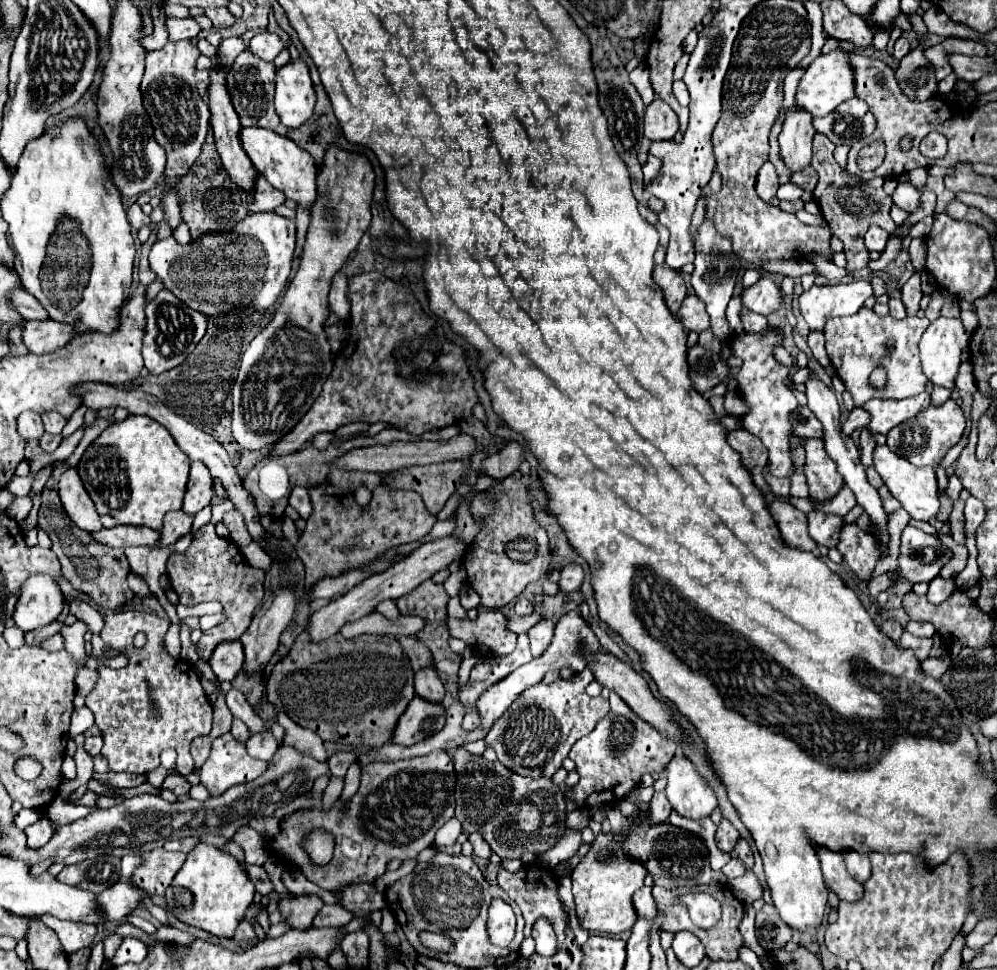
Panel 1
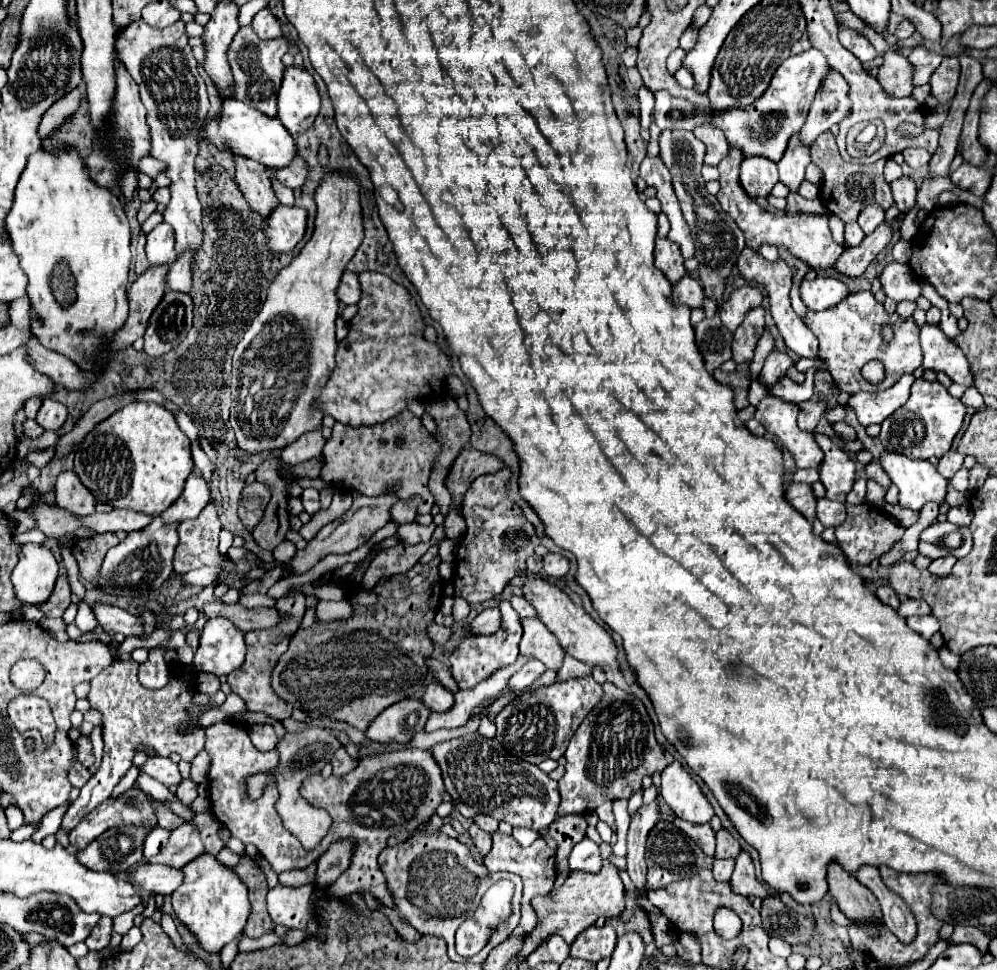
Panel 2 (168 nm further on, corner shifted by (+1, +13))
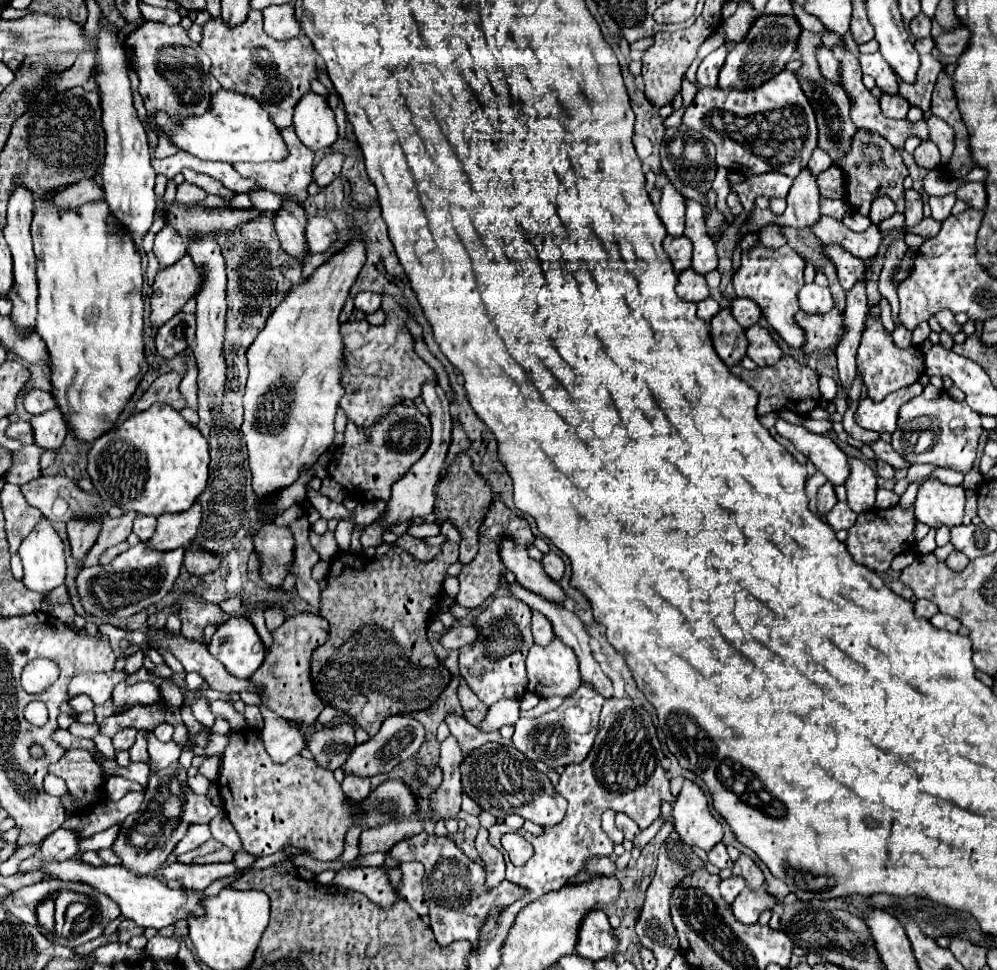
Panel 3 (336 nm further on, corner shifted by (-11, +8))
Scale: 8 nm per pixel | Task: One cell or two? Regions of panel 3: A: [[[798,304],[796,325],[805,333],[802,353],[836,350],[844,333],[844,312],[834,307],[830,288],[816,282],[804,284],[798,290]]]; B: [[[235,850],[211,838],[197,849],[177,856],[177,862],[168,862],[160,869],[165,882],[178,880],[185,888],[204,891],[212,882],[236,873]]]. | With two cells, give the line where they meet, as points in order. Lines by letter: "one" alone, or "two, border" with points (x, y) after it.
A: two, border (834, 308), (823, 313), (810, 313), (800, 310)
B: two, border (177, 862), (205, 863), (232, 862)

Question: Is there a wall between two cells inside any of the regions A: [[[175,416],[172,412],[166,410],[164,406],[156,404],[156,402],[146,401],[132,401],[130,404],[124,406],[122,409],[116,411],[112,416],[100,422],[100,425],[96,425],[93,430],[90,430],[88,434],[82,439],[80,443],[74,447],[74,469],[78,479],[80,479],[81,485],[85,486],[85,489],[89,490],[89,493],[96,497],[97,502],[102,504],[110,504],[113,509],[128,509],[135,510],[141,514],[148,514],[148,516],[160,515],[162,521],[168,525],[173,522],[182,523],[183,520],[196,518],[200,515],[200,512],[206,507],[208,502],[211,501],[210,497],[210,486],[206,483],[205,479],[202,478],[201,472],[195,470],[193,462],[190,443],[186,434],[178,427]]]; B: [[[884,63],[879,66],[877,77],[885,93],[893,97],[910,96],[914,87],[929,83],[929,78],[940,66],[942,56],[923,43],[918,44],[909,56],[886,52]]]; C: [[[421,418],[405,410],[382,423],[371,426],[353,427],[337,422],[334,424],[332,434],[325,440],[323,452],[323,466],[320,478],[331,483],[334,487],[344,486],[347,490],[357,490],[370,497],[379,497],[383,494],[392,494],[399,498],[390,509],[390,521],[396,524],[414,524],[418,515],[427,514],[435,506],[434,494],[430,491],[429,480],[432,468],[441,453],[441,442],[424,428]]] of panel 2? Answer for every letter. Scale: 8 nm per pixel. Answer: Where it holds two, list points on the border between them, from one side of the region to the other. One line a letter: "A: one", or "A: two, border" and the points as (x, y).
A: two, border (195, 470), (187, 477), (182, 491), (176, 499), (159, 514)
B: two, border (907, 58), (912, 65), (911, 81), (915, 86)
C: two, border (399, 499), (408, 500), (417, 495), (420, 498), (416, 506), (418, 514)

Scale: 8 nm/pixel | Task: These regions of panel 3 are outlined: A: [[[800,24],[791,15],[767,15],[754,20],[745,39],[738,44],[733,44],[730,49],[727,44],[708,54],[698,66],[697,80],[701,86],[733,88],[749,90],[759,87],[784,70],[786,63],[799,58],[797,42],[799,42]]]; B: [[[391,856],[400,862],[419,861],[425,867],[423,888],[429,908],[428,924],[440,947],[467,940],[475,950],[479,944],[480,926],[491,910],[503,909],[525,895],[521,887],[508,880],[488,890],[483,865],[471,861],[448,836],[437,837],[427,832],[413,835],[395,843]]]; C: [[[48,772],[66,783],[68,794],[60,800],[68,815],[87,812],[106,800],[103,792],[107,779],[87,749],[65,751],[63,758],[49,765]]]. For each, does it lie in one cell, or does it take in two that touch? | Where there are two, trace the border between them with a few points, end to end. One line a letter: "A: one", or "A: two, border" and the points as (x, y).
A: two, border (729, 49), (718, 71), (718, 85)
B: one
C: one

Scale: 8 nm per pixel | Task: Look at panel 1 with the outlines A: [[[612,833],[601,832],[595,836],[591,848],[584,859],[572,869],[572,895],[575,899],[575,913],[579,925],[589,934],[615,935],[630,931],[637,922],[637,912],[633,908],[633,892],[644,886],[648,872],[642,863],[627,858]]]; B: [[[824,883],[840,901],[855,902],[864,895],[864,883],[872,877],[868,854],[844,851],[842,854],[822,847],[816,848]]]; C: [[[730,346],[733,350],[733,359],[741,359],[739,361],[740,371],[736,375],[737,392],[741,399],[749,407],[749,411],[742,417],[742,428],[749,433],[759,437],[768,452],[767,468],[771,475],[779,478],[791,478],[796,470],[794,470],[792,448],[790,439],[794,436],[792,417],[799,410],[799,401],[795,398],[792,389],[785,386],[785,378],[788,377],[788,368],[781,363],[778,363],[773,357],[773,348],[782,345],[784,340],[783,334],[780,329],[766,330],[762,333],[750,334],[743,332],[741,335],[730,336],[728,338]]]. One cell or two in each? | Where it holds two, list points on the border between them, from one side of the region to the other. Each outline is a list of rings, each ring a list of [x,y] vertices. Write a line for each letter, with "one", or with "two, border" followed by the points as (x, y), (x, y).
A: one
B: two, border (842, 854), (846, 870), (863, 886)
C: one

